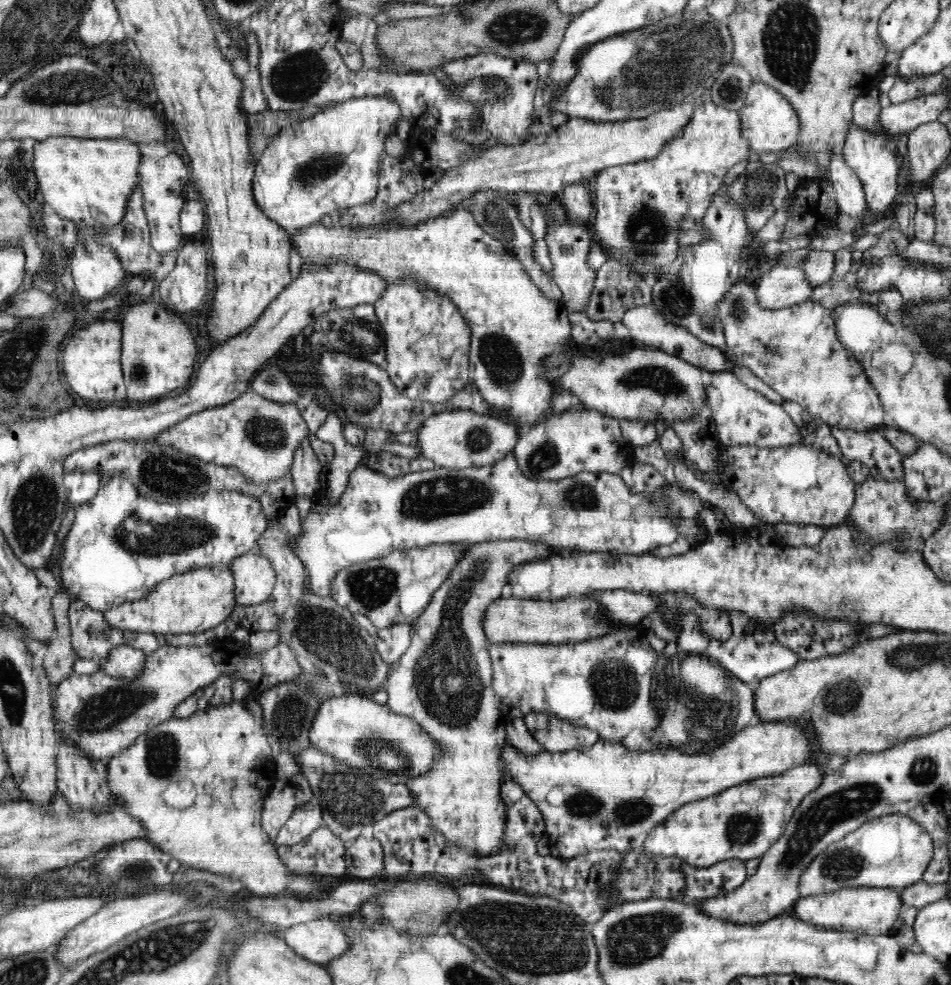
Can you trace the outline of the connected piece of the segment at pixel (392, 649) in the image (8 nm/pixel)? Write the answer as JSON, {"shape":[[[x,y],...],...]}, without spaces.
{"shape":[[[353,613],[353,615],[358,624],[376,641],[376,648],[380,657],[388,663],[388,666],[393,668],[397,660],[410,646],[413,632],[412,626],[400,623],[391,627],[380,628],[363,614]]]}

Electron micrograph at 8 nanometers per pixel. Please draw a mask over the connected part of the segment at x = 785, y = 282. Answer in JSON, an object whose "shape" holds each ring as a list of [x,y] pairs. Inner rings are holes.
{"shape":[[[773,266],[755,277],[756,299],[762,307],[781,309],[810,301],[814,287],[808,283],[804,267]]]}

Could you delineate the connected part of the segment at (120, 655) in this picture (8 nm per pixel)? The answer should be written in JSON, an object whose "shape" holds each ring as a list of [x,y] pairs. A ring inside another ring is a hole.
{"shape":[[[124,643],[113,646],[107,656],[104,662],[100,662],[104,674],[132,680],[143,671],[145,654],[142,649]]]}

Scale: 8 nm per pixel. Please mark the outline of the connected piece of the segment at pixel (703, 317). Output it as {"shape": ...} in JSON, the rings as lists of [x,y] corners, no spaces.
{"shape":[[[719,188],[713,194],[702,223],[708,229],[708,238],[688,248],[680,247],[677,257],[662,267],[656,281],[650,283],[652,307],[658,307],[666,321],[690,331],[707,345],[720,348],[731,363],[736,363],[736,356],[726,351],[717,306],[743,274],[742,248],[750,237],[746,211],[740,203],[734,202],[732,195]]]}

